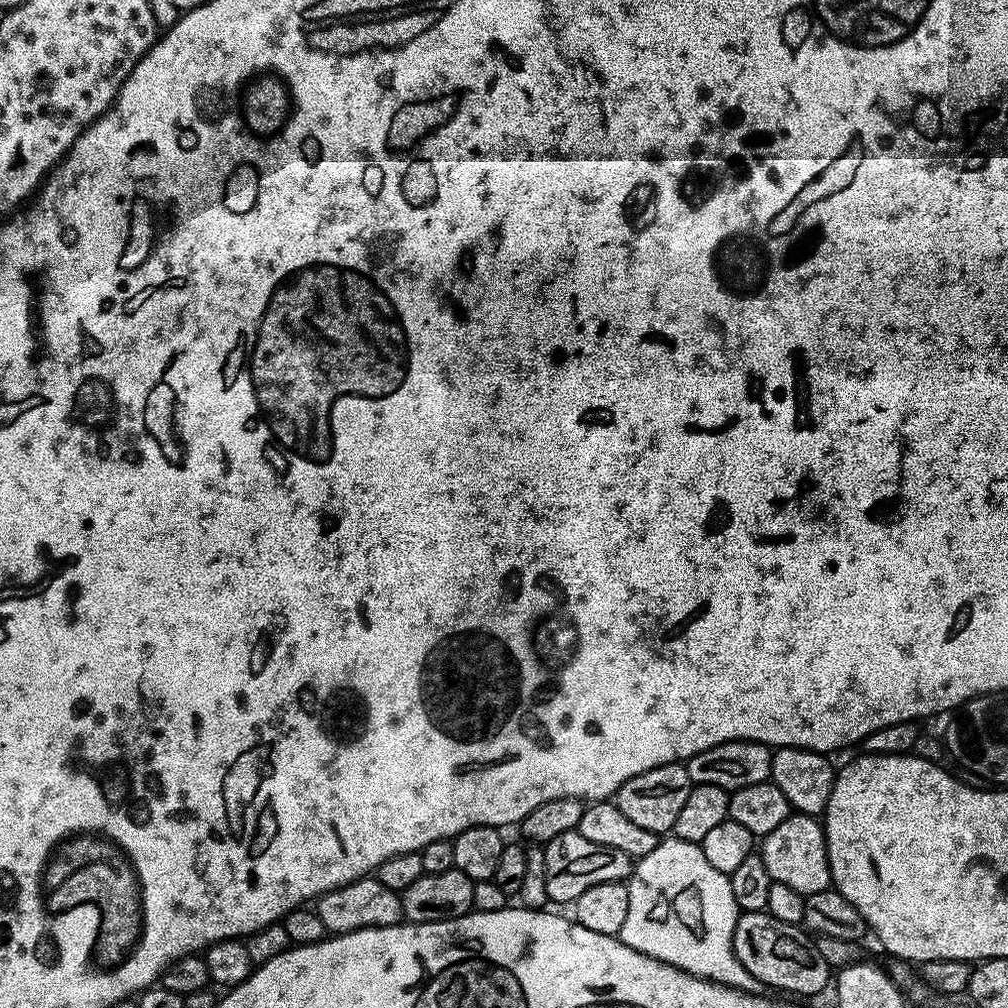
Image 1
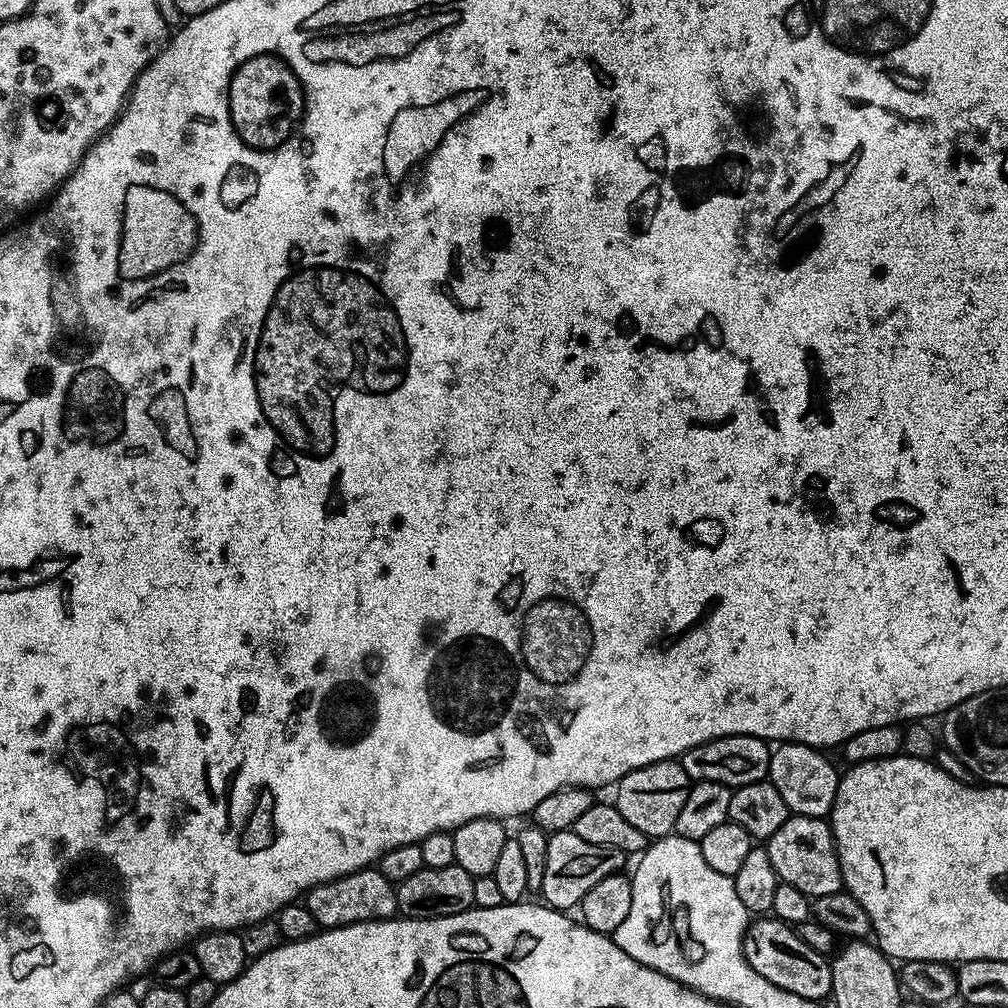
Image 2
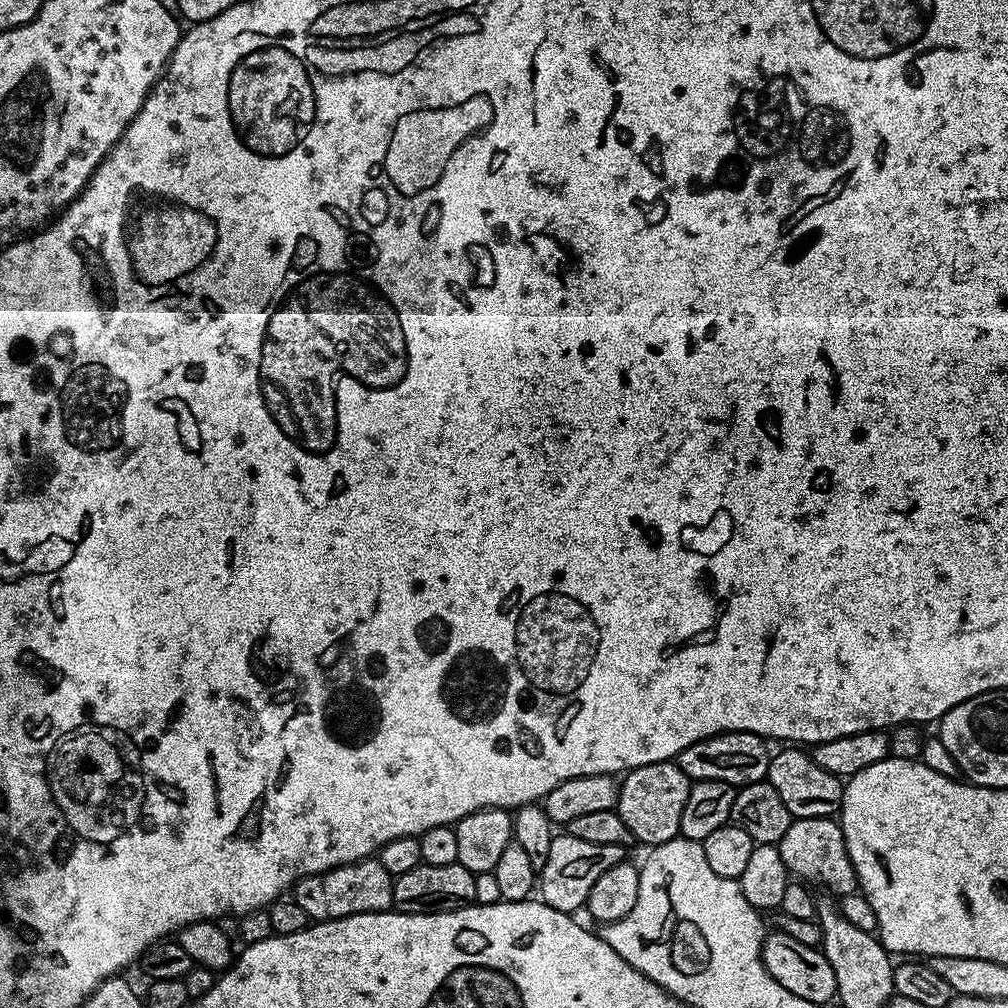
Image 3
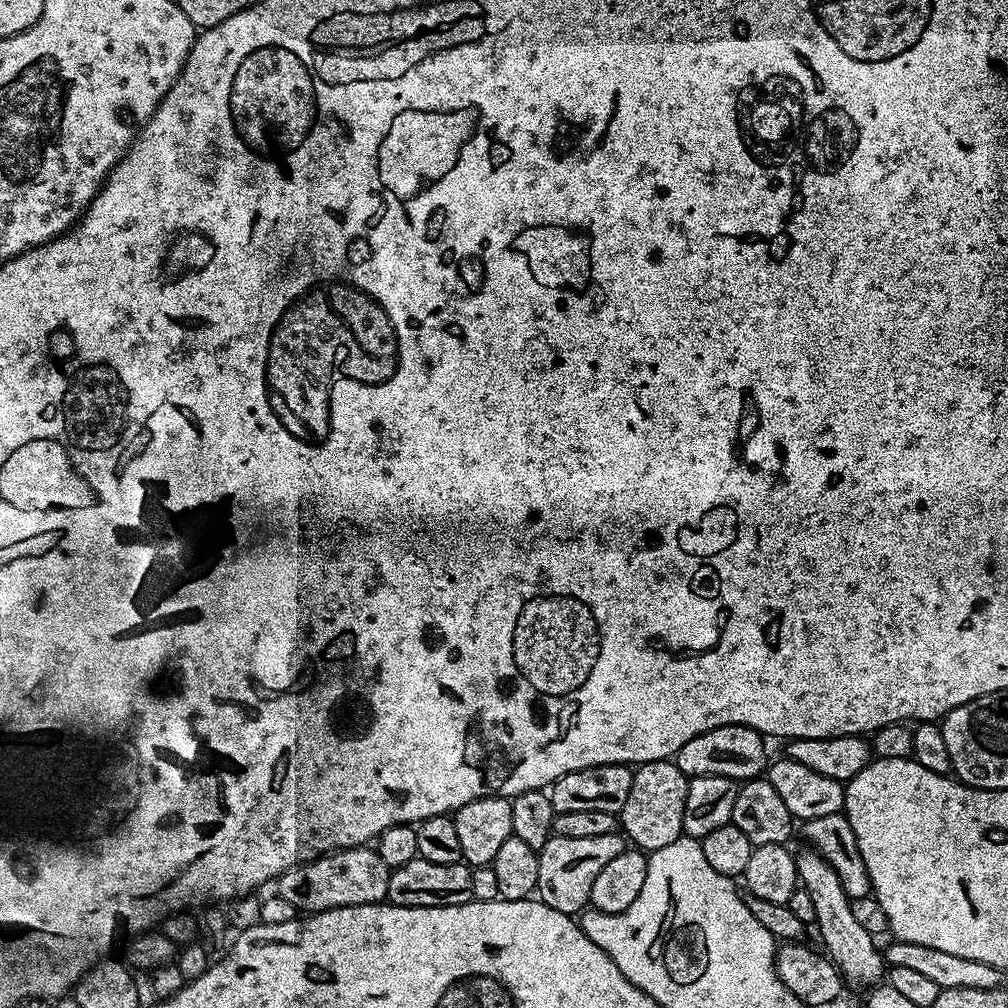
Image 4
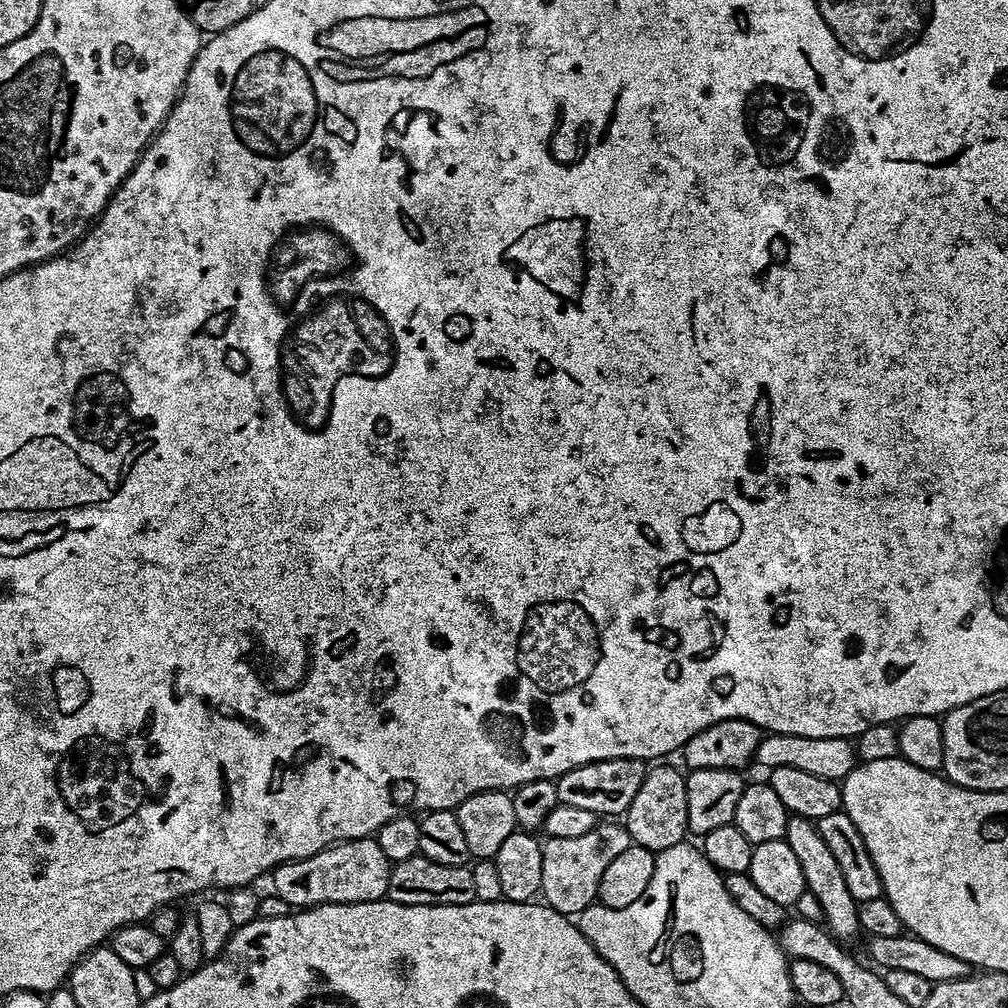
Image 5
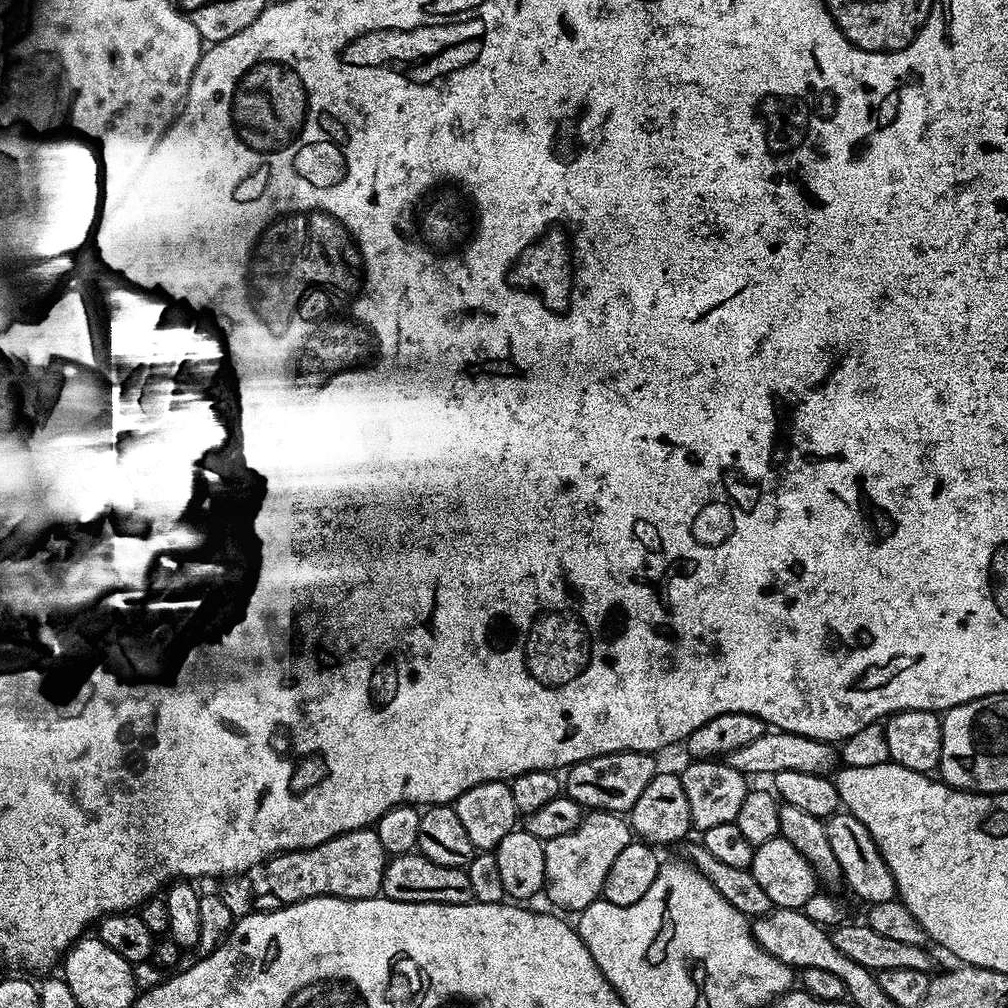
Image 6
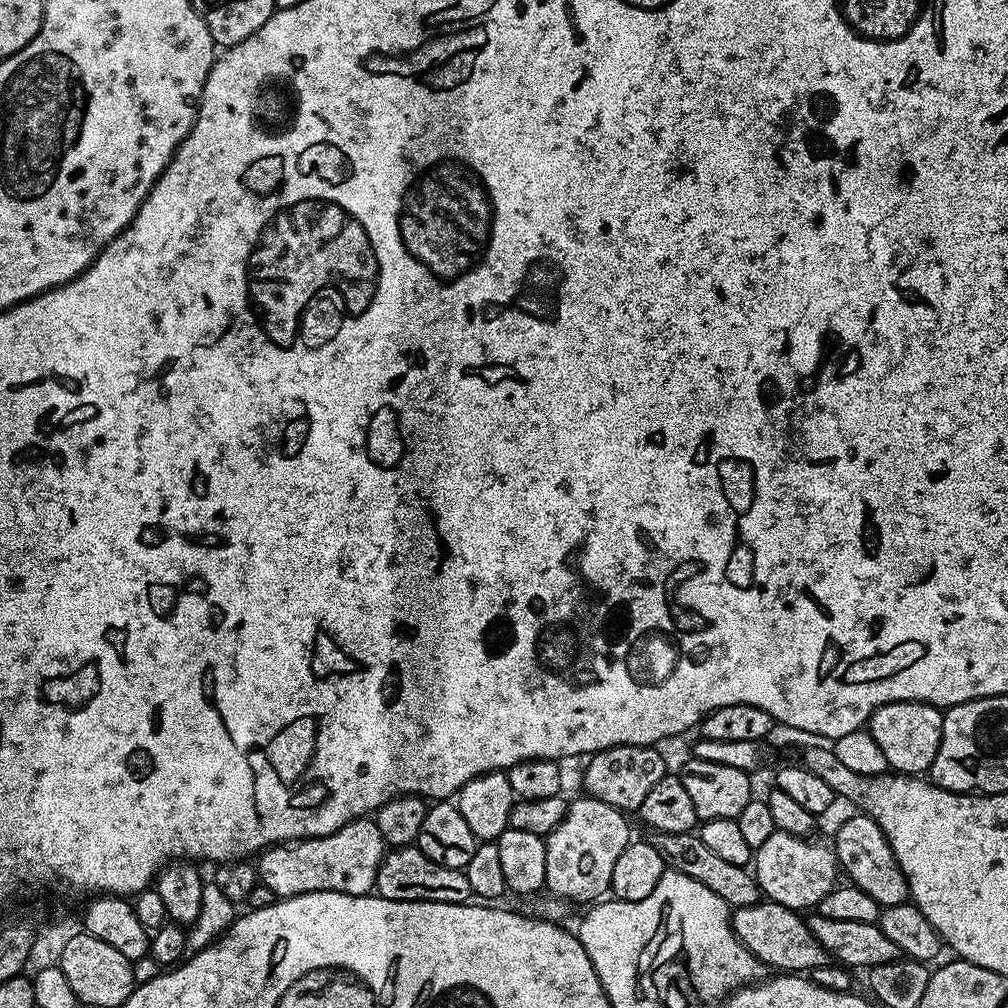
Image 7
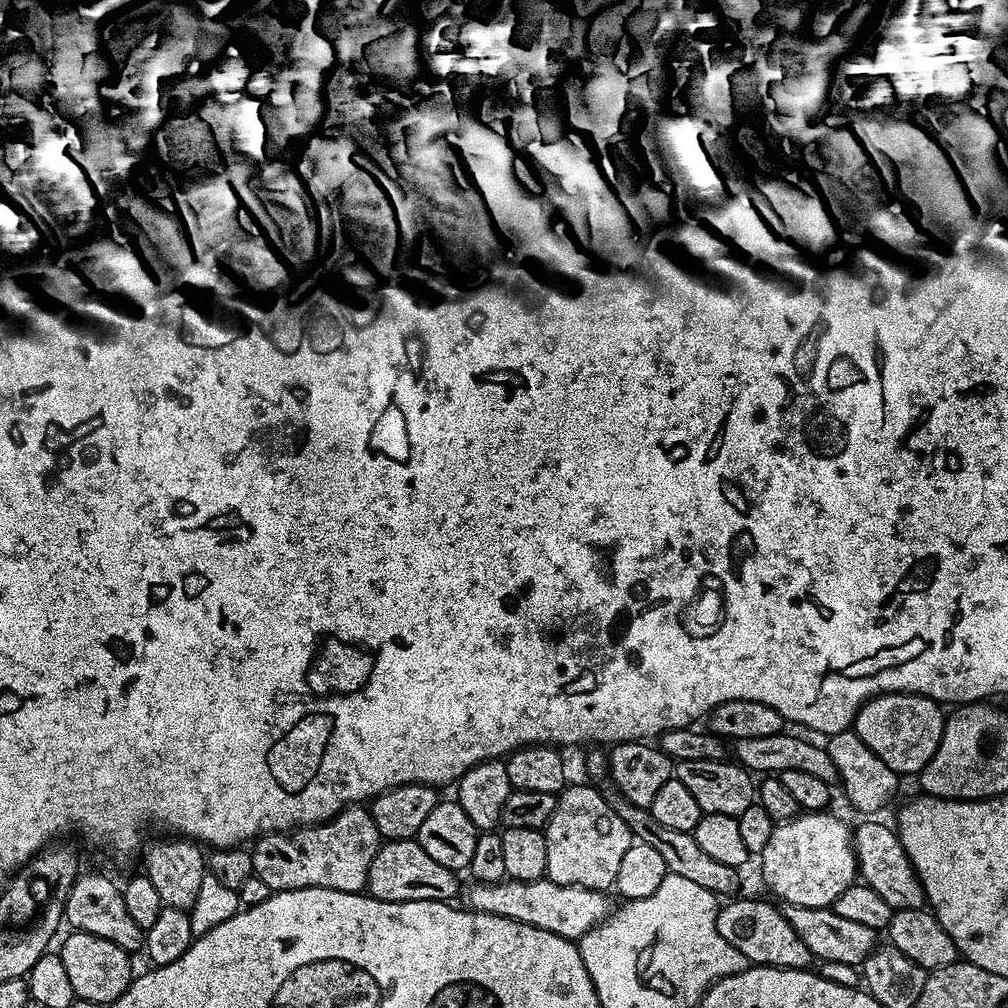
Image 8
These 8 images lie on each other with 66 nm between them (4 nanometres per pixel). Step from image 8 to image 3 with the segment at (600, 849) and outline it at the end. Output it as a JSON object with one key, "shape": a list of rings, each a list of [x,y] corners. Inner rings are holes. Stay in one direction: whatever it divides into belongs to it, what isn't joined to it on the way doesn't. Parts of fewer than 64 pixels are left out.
{"shape":[[[567,834],[553,835],[550,858],[546,858],[546,866],[538,872],[538,892],[543,903],[569,914],[575,913],[575,908],[583,909],[588,903],[590,886],[594,886],[610,866],[625,863],[624,855],[626,849],[622,846],[598,846],[598,842],[582,842],[582,838]]]}

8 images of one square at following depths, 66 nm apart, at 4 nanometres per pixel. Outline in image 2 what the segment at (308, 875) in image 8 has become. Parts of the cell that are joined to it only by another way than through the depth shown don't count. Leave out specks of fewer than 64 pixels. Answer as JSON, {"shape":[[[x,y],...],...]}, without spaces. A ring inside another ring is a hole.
{"shape":[[[379,867],[363,868],[311,888],[306,894],[306,907],[321,929],[341,928],[354,922],[390,920],[397,915],[396,885],[380,873]]]}

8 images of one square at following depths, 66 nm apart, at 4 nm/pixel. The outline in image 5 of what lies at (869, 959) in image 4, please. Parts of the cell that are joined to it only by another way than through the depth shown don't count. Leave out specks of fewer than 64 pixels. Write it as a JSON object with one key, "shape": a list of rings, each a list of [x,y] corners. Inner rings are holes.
{"shape":[[[789,815],[783,839],[790,846],[790,850],[794,850],[798,866],[802,866],[805,889],[814,894],[814,898],[818,898],[818,906],[822,906],[823,927],[827,928],[834,939],[841,942],[849,942],[848,940],[854,939],[856,935],[861,935],[858,901],[846,887],[842,866],[838,866],[838,858],[834,858],[834,854],[826,847],[826,841],[816,829],[816,821],[807,820],[804,816]]]}

